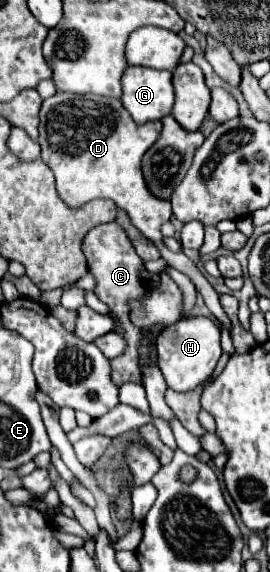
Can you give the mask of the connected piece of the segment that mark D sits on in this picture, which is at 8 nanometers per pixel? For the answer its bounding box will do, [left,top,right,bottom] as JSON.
[39,93,231,329]

